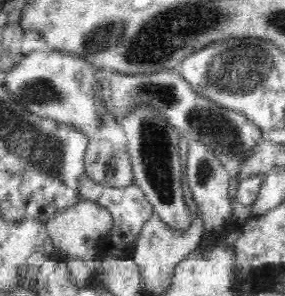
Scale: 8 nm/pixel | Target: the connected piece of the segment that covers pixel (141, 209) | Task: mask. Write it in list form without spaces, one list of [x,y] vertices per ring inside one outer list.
[[[85,172],[80,175],[78,188],[79,196],[85,205],[96,204],[107,208],[113,220],[113,227],[109,234],[100,236],[94,242],[97,258],[104,261],[112,261],[114,258],[128,259],[133,254],[133,244],[136,242],[140,230],[153,213],[152,205],[144,197],[142,189],[137,185],[126,186],[126,188],[104,187],[90,179]]]

